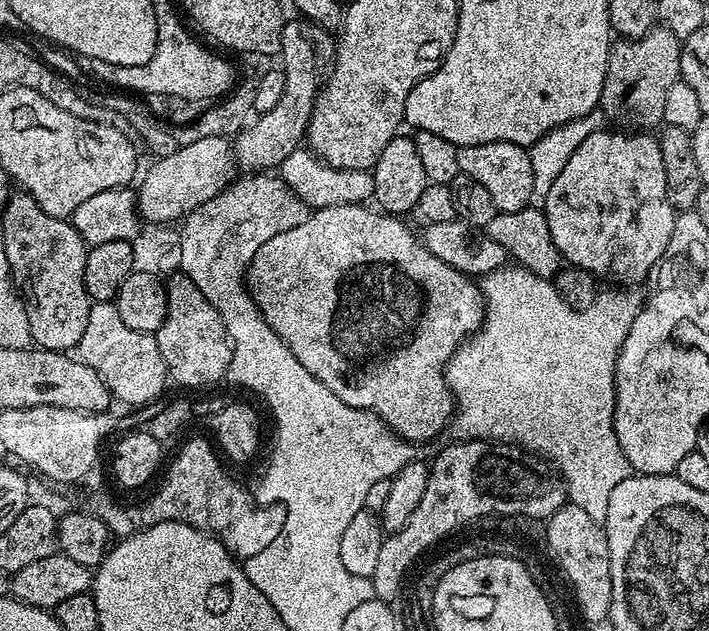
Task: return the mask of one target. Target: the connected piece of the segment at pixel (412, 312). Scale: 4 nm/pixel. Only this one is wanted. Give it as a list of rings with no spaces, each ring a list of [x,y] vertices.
[[[363,203],[347,204],[346,206],[326,206],[309,211],[306,222],[298,222],[294,230],[285,230],[283,234],[274,234],[270,242],[258,246],[258,254],[248,267],[246,283],[248,293],[254,298],[258,310],[262,310],[262,318],[290,346],[294,358],[318,378],[318,382],[325,384],[346,406],[351,408],[364,408],[367,412],[374,413],[384,421],[387,427],[391,428],[397,436],[417,446],[423,445],[423,440],[432,440],[440,431],[449,427],[454,415],[454,401],[452,391],[448,389],[448,383],[444,377],[444,368],[448,365],[448,359],[456,352],[456,347],[464,342],[470,333],[483,323],[484,304],[483,296],[480,293],[477,281],[464,275],[463,272],[454,270],[442,258],[434,258],[430,250],[426,250],[423,239],[416,236],[403,224],[403,219],[395,215],[377,210],[375,207],[365,206]]]

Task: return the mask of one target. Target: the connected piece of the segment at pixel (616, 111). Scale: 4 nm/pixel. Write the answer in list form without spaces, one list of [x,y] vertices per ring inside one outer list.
[[[657,26],[650,29],[647,34],[640,40],[626,40],[623,38],[617,39],[615,43],[609,47],[608,50],[608,69],[606,70],[606,82],[602,86],[602,94],[600,95],[600,102],[598,105],[599,111],[604,113],[605,121],[611,122],[612,120],[617,129],[620,130],[652,130],[663,121],[664,111],[666,110],[666,94],[670,90],[670,86],[674,86],[674,82],[680,79],[680,45],[681,40],[677,38],[670,29],[663,26]]]

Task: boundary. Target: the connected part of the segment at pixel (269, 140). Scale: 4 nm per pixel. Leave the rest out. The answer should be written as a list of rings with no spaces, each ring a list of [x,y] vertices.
[[[285,23],[282,30],[282,42],[279,55],[284,56],[282,67],[286,76],[286,90],[282,90],[282,98],[274,110],[263,113],[257,124],[249,123],[243,131],[237,132],[230,147],[234,153],[234,164],[244,174],[260,174],[265,170],[276,170],[296,148],[305,143],[308,135],[308,123],[314,110],[316,94],[322,87],[321,77],[316,71],[316,55],[308,33],[302,27]]]

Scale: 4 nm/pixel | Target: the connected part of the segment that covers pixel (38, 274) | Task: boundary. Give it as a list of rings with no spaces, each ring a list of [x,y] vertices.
[[[13,191],[2,210],[4,216],[4,232],[2,238],[6,242],[6,262],[12,271],[12,279],[18,285],[20,299],[24,301],[26,318],[30,318],[30,334],[32,344],[45,348],[47,352],[71,353],[86,330],[86,318],[90,314],[93,301],[88,299],[88,291],[84,285],[86,270],[86,254],[89,245],[74,230],[67,219],[46,214],[28,192]]]

